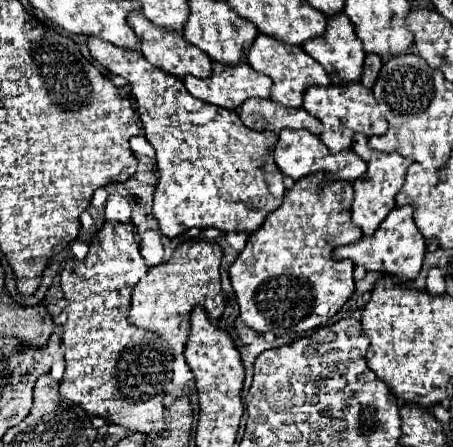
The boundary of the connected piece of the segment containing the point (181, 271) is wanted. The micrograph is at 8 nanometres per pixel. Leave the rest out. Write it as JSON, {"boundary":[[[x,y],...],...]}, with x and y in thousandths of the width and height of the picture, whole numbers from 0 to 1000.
{"boundary":[[[411,541],[397,546],[371,586],[331,600],[327,613],[296,640],[291,685],[283,720],[300,734],[349,743],[371,770],[380,796],[406,787],[415,761],[415,711],[424,689],[446,685],[464,716],[477,716],[494,698],[494,662],[486,644],[481,595],[490,582],[490,555],[468,541]]]}

